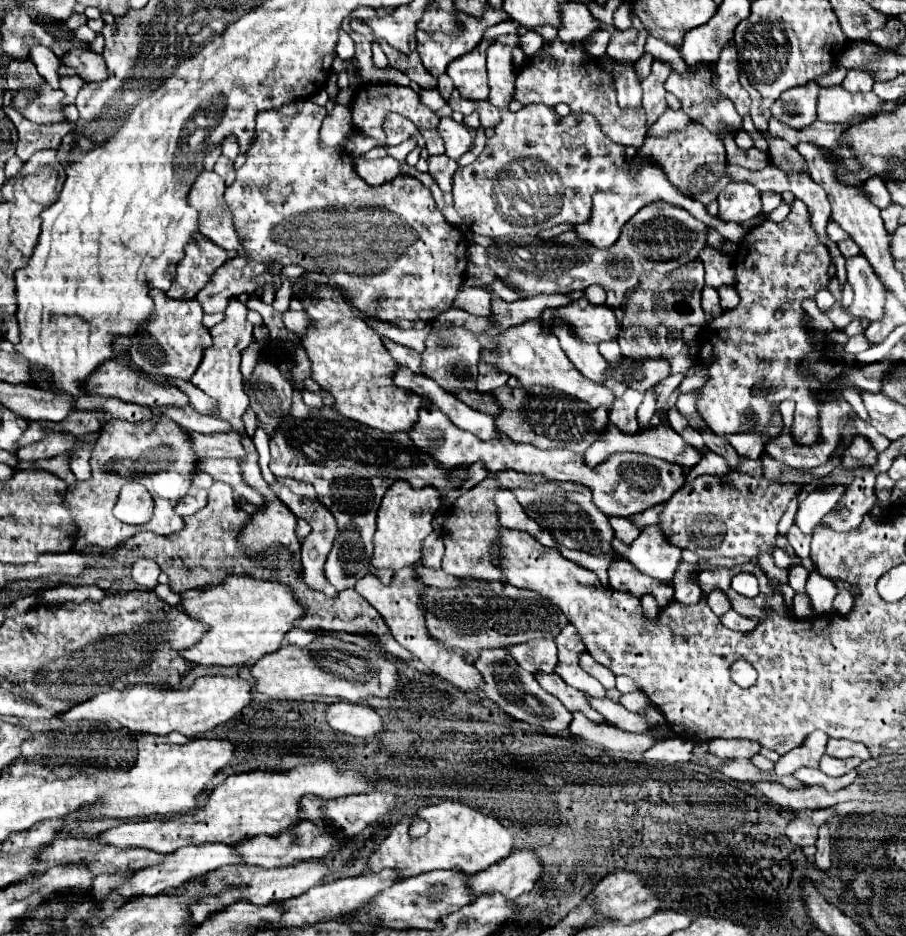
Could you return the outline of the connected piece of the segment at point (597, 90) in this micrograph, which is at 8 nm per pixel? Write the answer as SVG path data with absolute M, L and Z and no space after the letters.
M558 37L547 43L547 47L540 49L530 61L540 61L538 65L528 63L516 81L516 95L522 105L528 103L544 103L544 105L558 105L566 103L574 113L590 113L602 125L602 131L622 145L640 147L646 139L646 113L644 109L624 111L618 109L616 91L612 85L612 75L598 67L598 61L582 51L578 43L563 42Z

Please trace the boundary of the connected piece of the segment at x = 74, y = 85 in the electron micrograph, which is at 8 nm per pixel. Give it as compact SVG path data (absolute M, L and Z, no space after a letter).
M64 77L64 79L62 79L60 89L66 93L66 99L64 99L64 103L66 103L66 105L74 103L76 93L80 91L80 87L82 87L82 83L80 83L76 77Z

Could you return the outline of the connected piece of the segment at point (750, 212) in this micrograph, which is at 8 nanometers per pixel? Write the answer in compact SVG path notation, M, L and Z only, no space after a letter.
M730 183L718 195L718 219L746 223L754 219L760 211L760 191L750 183Z

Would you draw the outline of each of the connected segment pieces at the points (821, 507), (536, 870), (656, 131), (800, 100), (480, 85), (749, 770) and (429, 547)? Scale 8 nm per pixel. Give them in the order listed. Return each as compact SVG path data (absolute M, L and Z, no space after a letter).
M836 485L828 489L816 489L812 491L806 501L800 505L798 515L796 515L796 525L800 527L802 533L812 533L814 527L822 521L826 513L832 511L832 507L846 495L846 485Z
M518 849L490 865L490 869L474 873L468 881L474 895L500 891L508 899L516 899L518 895L532 891L532 887L542 879L542 869L544 863L534 849Z
M668 109L650 129L648 129L648 137L666 137L672 131L684 131L686 125L692 119L684 113L684 111L672 111Z
M808 83L784 91L772 105L772 115L782 123L804 129L816 121L816 101L818 101L818 83Z
M483 39L479 45L466 53L464 57L458 57L458 61L452 61L446 69L446 73L452 77L454 87L460 91L460 95L468 101L486 101L488 99L488 77L486 77L486 49L494 40Z
M734 759L734 761L728 761L726 765L718 767L716 771L724 773L726 777L730 779L736 779L736 781L770 781L770 771L760 771L756 769L748 759Z
M432 532L423 541L420 563L425 567L430 567L436 570L441 569L443 552L444 544L441 536L436 532Z

